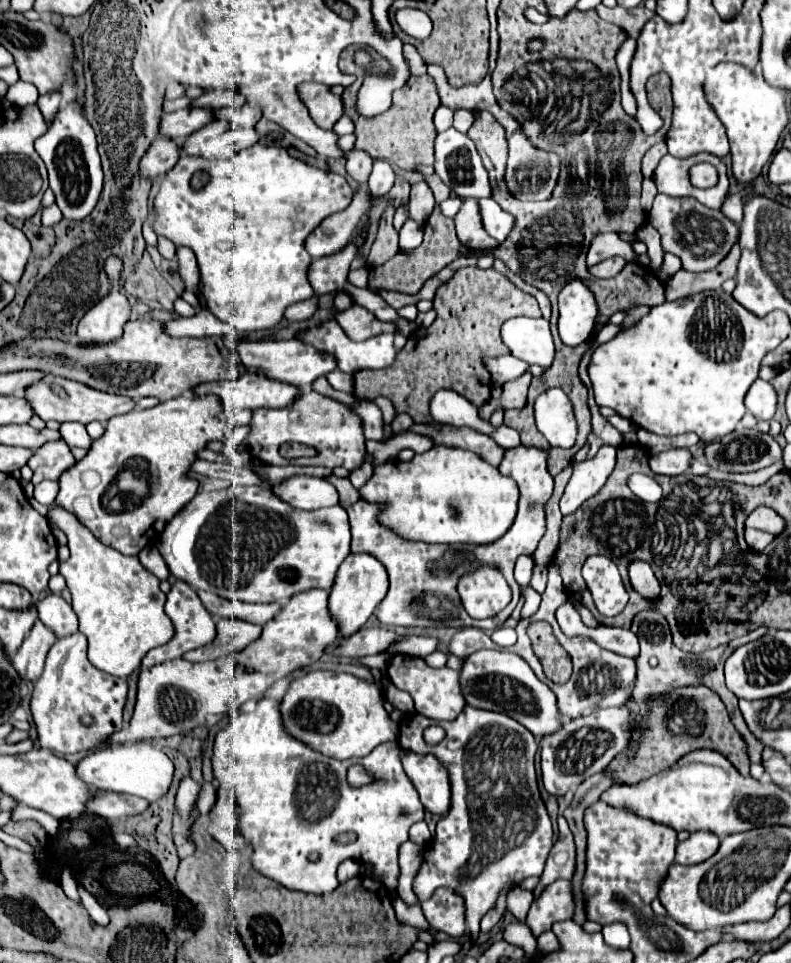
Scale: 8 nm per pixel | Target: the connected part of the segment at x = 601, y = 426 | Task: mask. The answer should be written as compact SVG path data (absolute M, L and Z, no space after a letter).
M589 392L589 396L587 396L587 404L589 404L589 410L591 410L591 434L587 436L585 446L575 454L573 462L581 462L581 460L587 460L587 458L593 458L601 444L621 446L623 442L622 434L618 430L615 430L615 428L599 414L597 404L595 404L591 392Z

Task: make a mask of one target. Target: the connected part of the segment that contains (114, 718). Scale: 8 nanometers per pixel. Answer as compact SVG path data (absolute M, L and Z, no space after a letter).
M79 632L57 640L45 662L43 676L35 682L31 698L31 714L39 734L39 746L61 752L89 752L97 748L97 740L121 730L121 716L127 698L127 680L97 670L87 658L87 638Z

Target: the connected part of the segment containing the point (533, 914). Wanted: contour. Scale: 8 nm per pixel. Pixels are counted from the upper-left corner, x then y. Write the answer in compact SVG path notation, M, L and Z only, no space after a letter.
M557 880L545 888L541 898L531 904L525 924L531 928L533 936L551 930L553 922L567 920L573 914L573 898L571 898L571 882Z

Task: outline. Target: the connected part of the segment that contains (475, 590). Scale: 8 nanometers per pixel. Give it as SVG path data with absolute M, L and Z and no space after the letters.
M481 566L459 582L459 594L471 618L491 618L501 612L509 600L511 590L497 568Z

